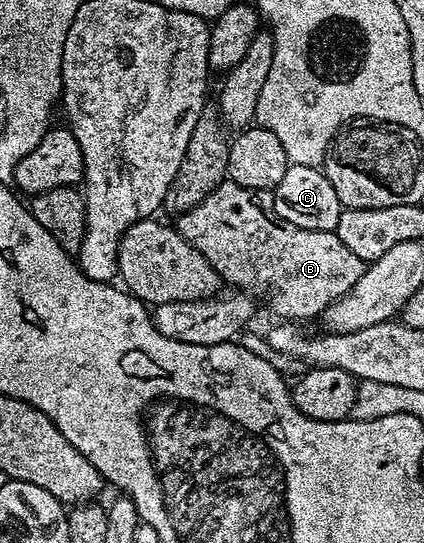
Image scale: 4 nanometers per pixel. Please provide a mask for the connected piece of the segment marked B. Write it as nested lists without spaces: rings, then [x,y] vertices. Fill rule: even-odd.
[[[231,181],[222,182],[215,191],[208,193],[208,197],[204,197],[204,201],[200,201],[200,205],[177,216],[176,229],[200,253],[204,253],[208,265],[216,269],[223,284],[230,283],[226,285],[255,296],[266,295],[271,309],[282,321],[303,321],[313,315],[314,318],[321,316],[329,303],[334,303],[353,289],[367,269],[364,260],[356,257],[356,253],[340,241],[337,233],[300,229],[300,225],[292,225],[276,213],[271,192],[245,188]]]

